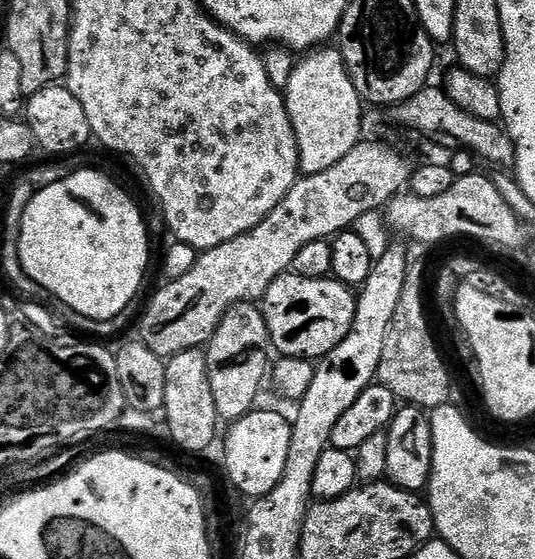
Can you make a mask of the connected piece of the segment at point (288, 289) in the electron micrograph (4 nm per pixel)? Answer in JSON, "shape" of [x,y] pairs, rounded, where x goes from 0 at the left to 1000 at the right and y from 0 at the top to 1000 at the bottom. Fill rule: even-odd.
{"shape":[[[531,490],[501,512],[484,549],[495,564],[503,612],[525,637],[587,648],[613,637],[656,590],[667,533],[658,513],[624,497],[566,497]]]}

